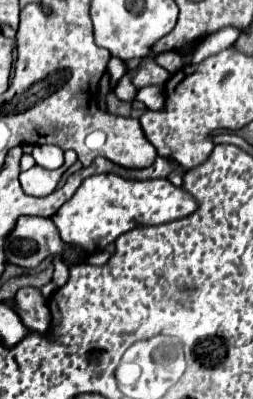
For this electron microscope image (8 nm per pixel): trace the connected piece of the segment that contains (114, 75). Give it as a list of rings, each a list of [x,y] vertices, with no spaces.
[[[112,56],[107,64],[107,71],[110,74],[110,87],[114,90],[118,80],[120,80],[127,71],[125,61]]]

